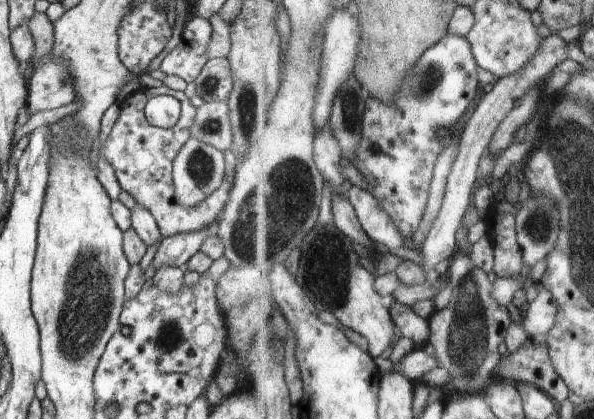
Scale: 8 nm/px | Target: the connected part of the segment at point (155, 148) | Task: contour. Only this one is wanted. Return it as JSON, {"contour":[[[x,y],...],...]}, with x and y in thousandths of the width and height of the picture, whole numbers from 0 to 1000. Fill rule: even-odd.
{"contour":[[[279,203],[254,210],[239,205],[236,215],[219,220],[219,227],[210,232],[209,243],[200,248],[200,260],[202,272],[199,277],[199,286],[195,286],[195,294],[178,334],[178,344],[175,344],[175,372],[178,372],[178,382],[192,396],[192,411],[195,411],[195,425],[199,430],[199,439],[202,439],[204,453],[209,453],[212,463],[219,463],[232,489],[239,492],[242,501],[249,501],[249,506],[259,516],[273,566],[293,563],[295,558],[306,563],[318,554],[333,554],[333,549],[340,549],[340,544],[354,539],[357,530],[369,520],[377,501],[377,492],[380,492],[391,432],[389,389],[380,406],[380,420],[375,427],[374,439],[364,449],[357,463],[352,463],[350,473],[343,473],[332,496],[320,492],[308,496],[303,487],[296,487],[296,482],[293,482],[290,394],[293,391],[293,382],[296,382],[296,372],[300,372],[300,365],[306,358],[306,348],[310,348],[320,329],[320,305],[323,305],[323,296],[327,296],[327,282],[330,282],[332,270],[332,258],[323,251],[310,217],[295,217]],[[266,227],[290,227],[303,241],[303,282],[300,284],[296,301],[293,301],[293,305],[286,305],[286,310],[253,301],[244,282],[242,260],[246,246],[256,232]]]}

